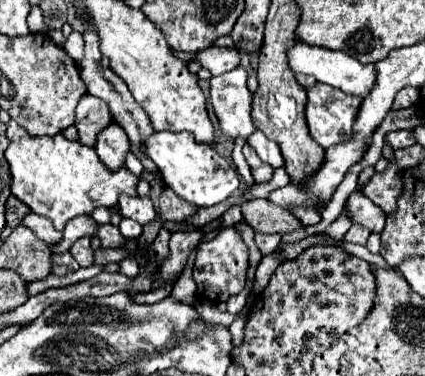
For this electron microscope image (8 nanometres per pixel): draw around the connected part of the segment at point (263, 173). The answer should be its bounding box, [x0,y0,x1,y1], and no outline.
[244,147,274,183]

